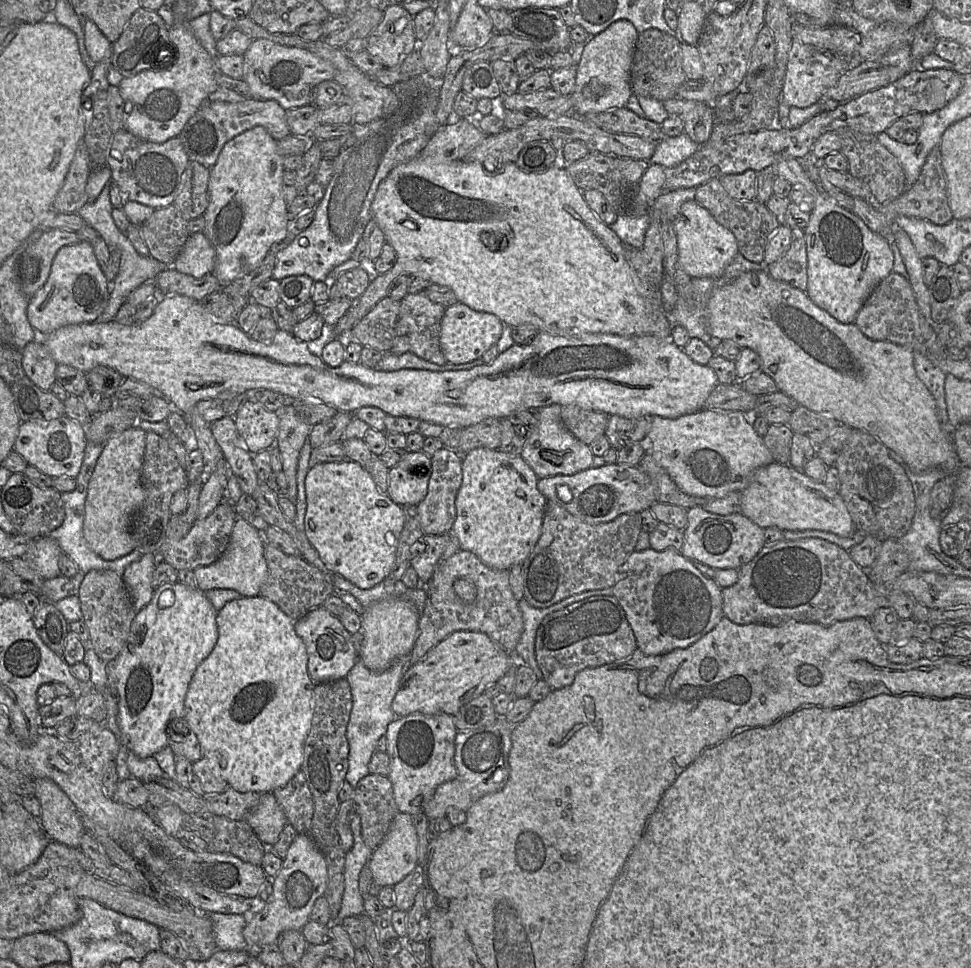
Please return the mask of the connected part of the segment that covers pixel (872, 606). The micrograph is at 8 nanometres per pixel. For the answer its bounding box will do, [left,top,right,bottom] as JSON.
[722,538,886,625]

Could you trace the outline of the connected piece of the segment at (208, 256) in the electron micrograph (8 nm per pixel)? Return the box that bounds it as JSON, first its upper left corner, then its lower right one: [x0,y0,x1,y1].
[172,232,216,278]

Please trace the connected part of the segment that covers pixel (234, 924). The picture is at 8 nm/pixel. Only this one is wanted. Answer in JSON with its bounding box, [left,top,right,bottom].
[207,913,249,951]

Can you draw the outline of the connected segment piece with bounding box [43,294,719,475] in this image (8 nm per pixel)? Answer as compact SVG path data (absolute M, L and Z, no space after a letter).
M168 294L162 296L161 301L156 306L151 317L144 322L136 322L132 325L123 325L118 323L116 320L111 320L109 322L70 324L60 327L49 335L43 337L43 343L57 364L66 364L84 373L89 372L95 366L105 365L117 370L126 378L134 378L158 389L162 393L162 396L165 397L173 406L173 408L184 416L187 424L194 431L197 439L197 449L199 449L203 454L203 459L206 466L206 475L207 470L209 473L216 466L221 466L225 460L222 450L220 449L211 432L210 424L208 424L197 412L196 403L204 399L216 397L219 393L224 391L245 393L246 391L252 389L271 390L284 395L288 400L311 399L315 401L321 401L325 404L331 405L337 409L338 412L342 411L353 414L360 408L372 406L380 408L387 415L411 417L419 419L420 421L429 421L444 426L464 429L488 418L516 416L519 412L529 408L543 408L552 404L558 404L561 406L576 405L585 410L602 412L607 415L617 415L627 419L649 418L652 416L675 419L680 416L704 409L704 405L708 396L716 387L716 385L719 384L715 372L709 367L709 365L701 365L694 362L684 352L683 348L675 345L671 338L658 338L651 335L625 337L615 334L592 334L583 331L565 333L550 333L547 331L540 331L536 338L529 344L514 344L505 352L500 353L491 364L481 364L469 370L436 372L426 369L400 369L397 371L380 371L375 368L366 367L360 362L352 363L347 361L344 361L338 367L330 367L321 359L317 349L314 347L316 342L302 342L295 338L292 333L281 329L276 332L275 336L269 343L253 340L248 333L244 332L237 325L236 322L220 323L208 313L200 301L179 294Z

